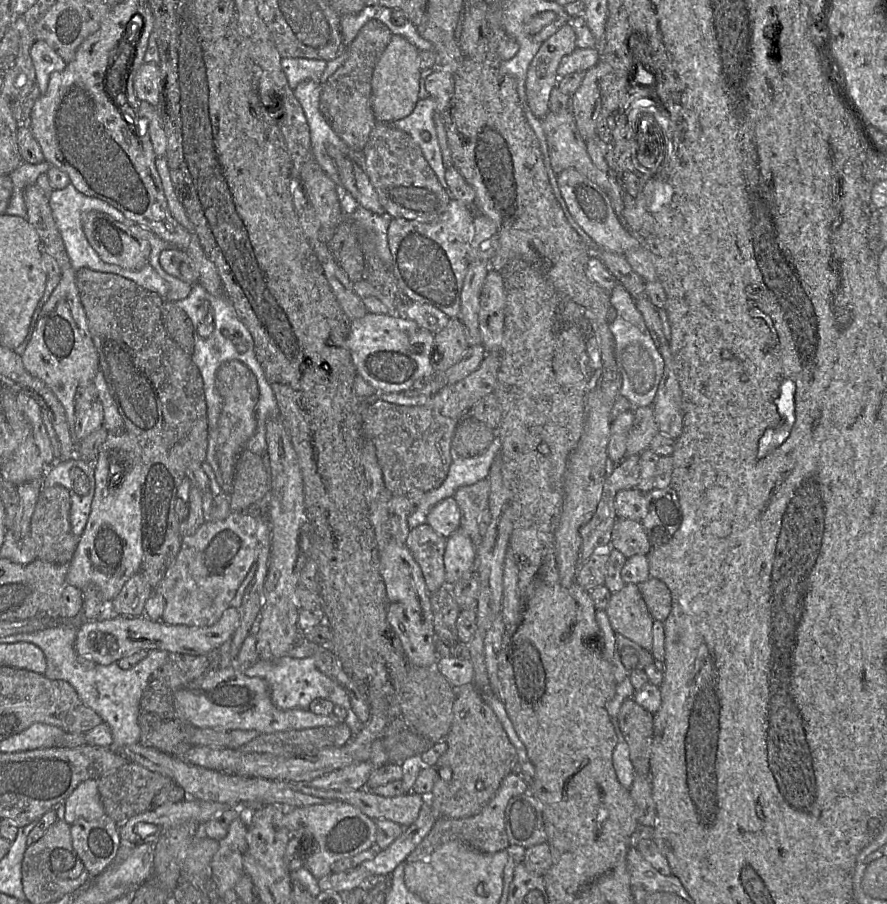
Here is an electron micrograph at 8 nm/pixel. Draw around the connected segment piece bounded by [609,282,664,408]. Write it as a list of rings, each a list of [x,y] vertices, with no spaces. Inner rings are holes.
[[[619,282],[610,294],[610,303],[617,313],[615,319],[609,324],[609,330],[614,337],[616,361],[622,378],[620,395],[625,397],[635,408],[651,406],[663,376],[663,358],[651,337],[641,312],[636,307],[635,300]]]

